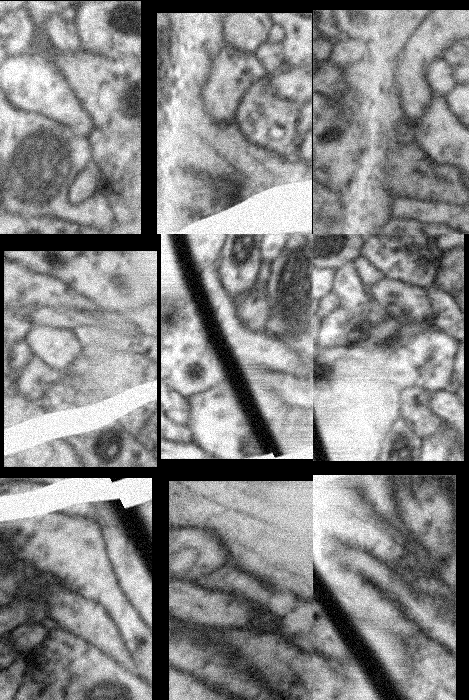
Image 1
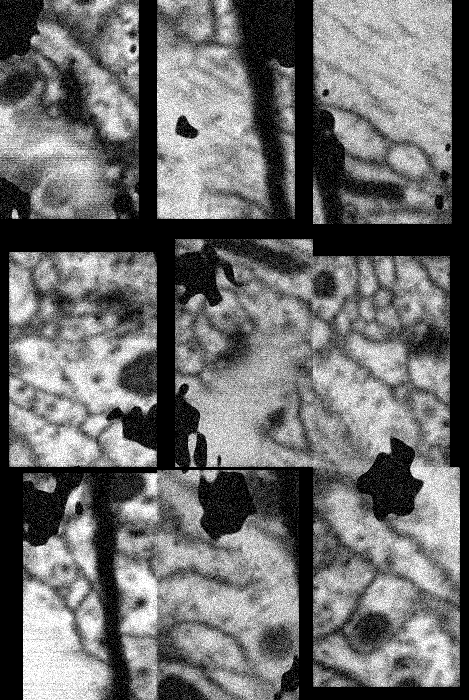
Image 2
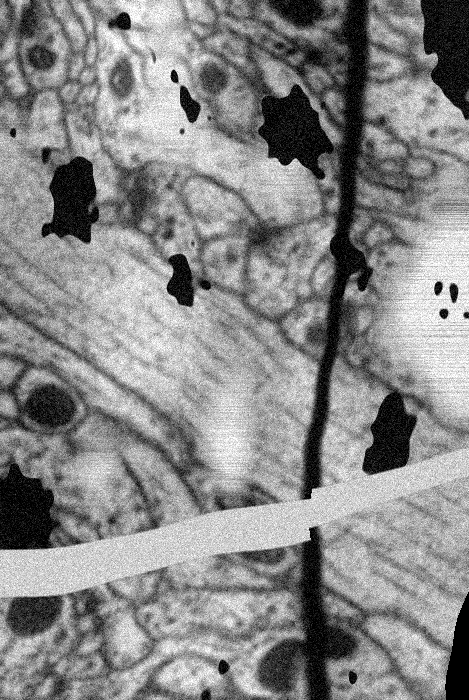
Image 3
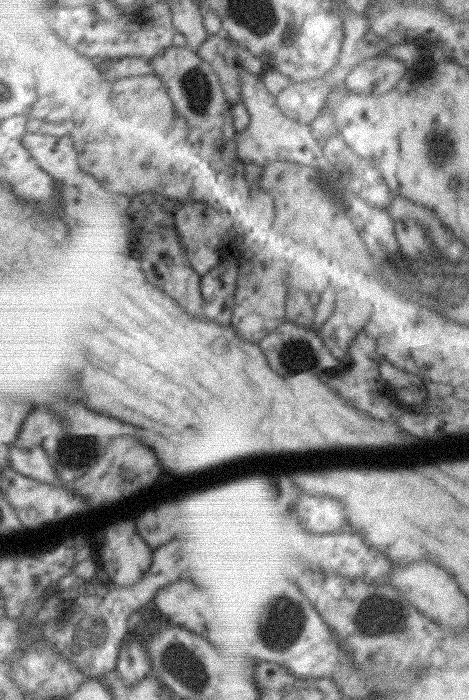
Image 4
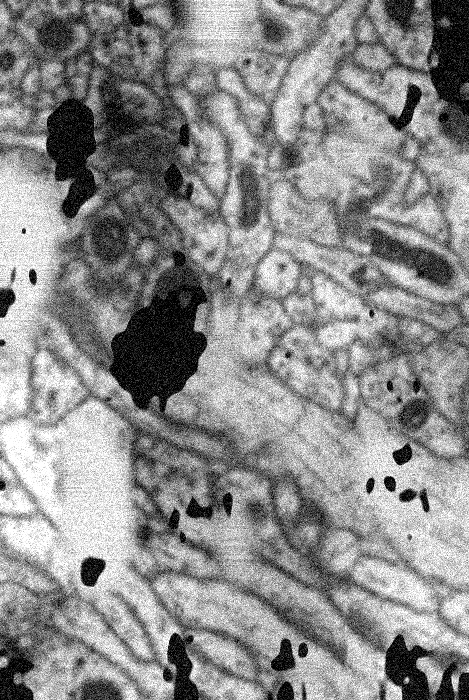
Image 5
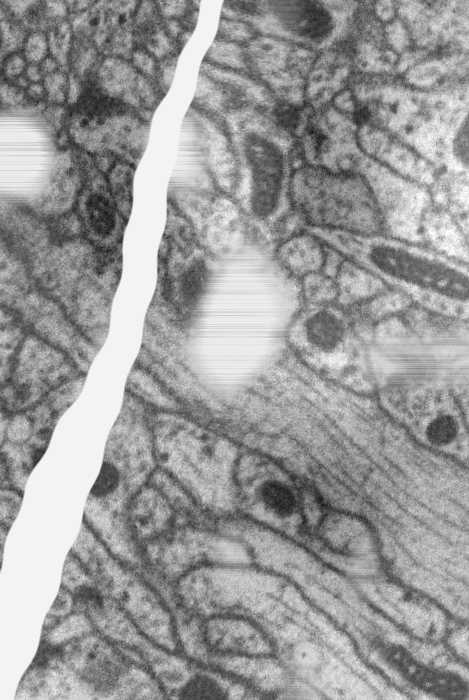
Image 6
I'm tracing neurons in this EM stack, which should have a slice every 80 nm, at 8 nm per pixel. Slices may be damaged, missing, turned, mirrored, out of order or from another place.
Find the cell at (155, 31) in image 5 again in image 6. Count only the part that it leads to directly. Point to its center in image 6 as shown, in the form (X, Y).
(110, 23)

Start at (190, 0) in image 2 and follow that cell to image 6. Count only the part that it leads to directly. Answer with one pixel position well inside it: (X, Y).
(197, 281)

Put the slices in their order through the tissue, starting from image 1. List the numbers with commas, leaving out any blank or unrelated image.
1, 5, 6, 2, 4, 3

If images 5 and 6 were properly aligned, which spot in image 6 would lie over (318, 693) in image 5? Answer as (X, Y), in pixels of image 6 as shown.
(334, 668)

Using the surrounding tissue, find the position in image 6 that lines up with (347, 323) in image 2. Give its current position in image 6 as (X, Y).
(13, 81)

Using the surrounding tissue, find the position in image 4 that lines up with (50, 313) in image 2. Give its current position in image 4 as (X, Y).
(357, 53)

